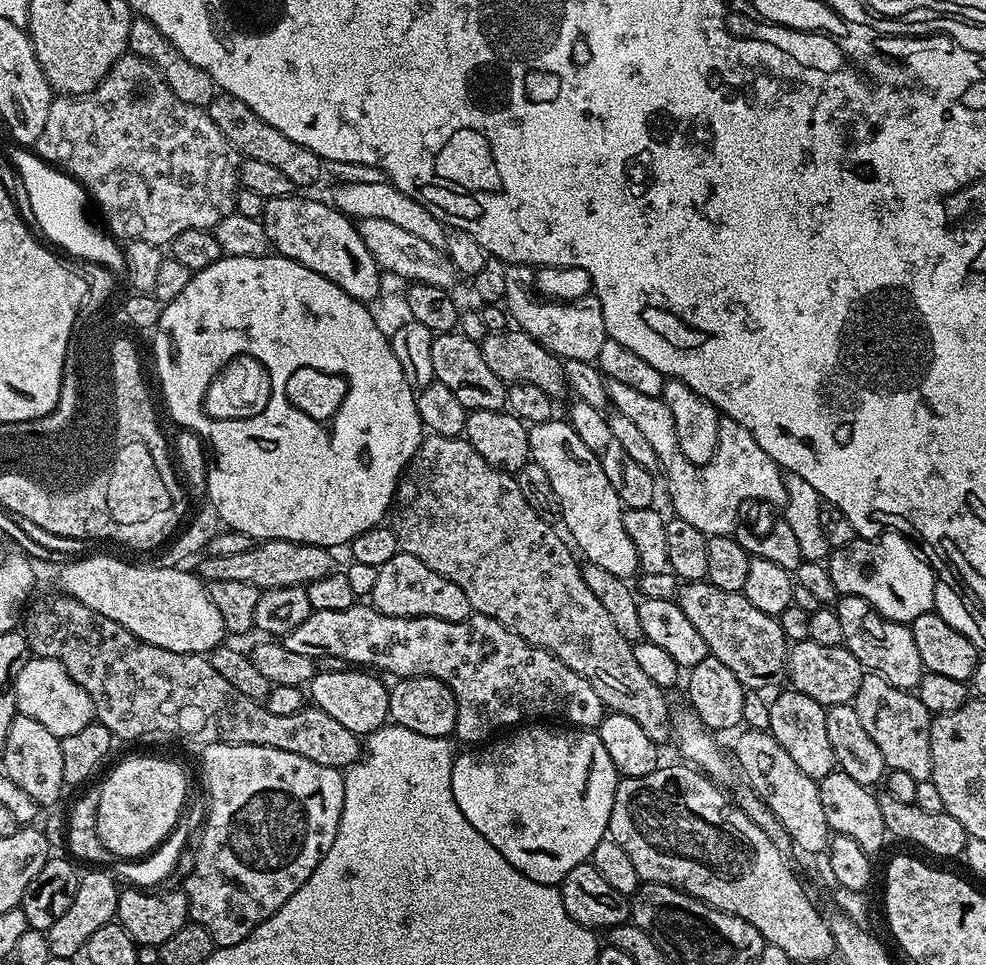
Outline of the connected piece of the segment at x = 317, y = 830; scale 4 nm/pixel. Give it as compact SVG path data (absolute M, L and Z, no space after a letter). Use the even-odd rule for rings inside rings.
M206 744L199 749L200 772L208 791L206 811L199 829L196 865L185 878L182 890L188 895L191 923L200 924L217 948L242 942L258 925L279 910L322 862L326 850L338 834L344 801L344 772L339 768L318 766L302 754L290 754L270 746L245 744Z

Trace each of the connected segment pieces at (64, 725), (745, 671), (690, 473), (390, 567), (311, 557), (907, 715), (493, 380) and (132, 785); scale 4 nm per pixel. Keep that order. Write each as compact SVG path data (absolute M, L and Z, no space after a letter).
M32 656L24 661L22 670L18 670L14 681L16 689L16 710L19 715L34 718L34 722L42 722L46 730L55 736L69 736L82 726L93 723L96 711L94 702L90 702L90 694L66 674L66 666L62 662L54 662L50 658Z
M690 580L679 585L678 603L682 614L690 618L690 623L697 628L698 634L706 638L706 646L711 656L718 658L722 666L730 666L734 678L738 678L738 682L744 685L745 689L768 690L779 676L781 679L785 675L790 644L784 639L779 619L752 606L743 592L718 590L718 586L708 583L707 580Z
M607 381L608 398L611 407L619 415L630 418L638 430L654 446L659 467L664 468L668 480L672 483L672 508L677 517L690 526L702 530L704 536L726 536L736 531L740 512L740 503L743 500L769 500L779 505L786 496L782 469L775 464L754 442L750 430L746 426L738 426L738 422L724 418L720 421L720 445L705 464L692 464L682 454L674 434L674 417L670 410L666 410L663 400L658 396L638 394L638 390L623 385L622 382Z
M401 551L378 568L370 604L382 614L390 614L394 618L429 616L446 622L462 622L467 616L473 615L470 598L462 594L462 586L458 586L458 582L450 582L450 578L438 574L438 570L430 570L422 558Z
M265 540L255 543L250 550L237 554L205 555L196 566L197 575L206 582L236 581L251 582L256 588L278 589L282 586L306 586L312 581L329 576L337 569L329 549L314 547L312 544L291 543L288 540Z
M868 672L856 691L854 701L858 718L866 734L882 750L885 765L891 770L902 770L910 778L932 779L932 759L930 758L930 726L933 713L922 706L920 699L911 691L890 686L884 676Z
M459 330L433 335L430 354L434 357L435 383L447 386L469 412L478 410L501 411L508 398L508 389L503 380L486 366L480 344L466 338Z
M132 756L128 764L120 764L100 788L98 798L98 838L106 846L106 850L117 858L140 858L152 853L176 827L185 811L184 804L184 772L176 764L167 764L160 756Z

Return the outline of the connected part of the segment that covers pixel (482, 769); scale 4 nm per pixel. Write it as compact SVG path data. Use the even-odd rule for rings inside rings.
M536 726L517 727L508 734L513 736L505 740L496 738L487 746L464 750L461 756L459 753L452 761L452 793L458 810L466 814L466 822L470 822L510 866L526 874L526 878L534 878L534 882L556 886L574 866L591 861L594 846L605 840L618 773L614 762L610 762L610 754L606 754L606 746L602 746L599 731L572 726L532 727Z

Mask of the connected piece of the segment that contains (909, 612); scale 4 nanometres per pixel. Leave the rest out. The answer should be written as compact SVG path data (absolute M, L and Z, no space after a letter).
M885 530L879 536L858 538L835 549L826 561L830 578L840 596L857 596L888 620L911 625L914 618L933 611L936 602L936 574L908 537Z

